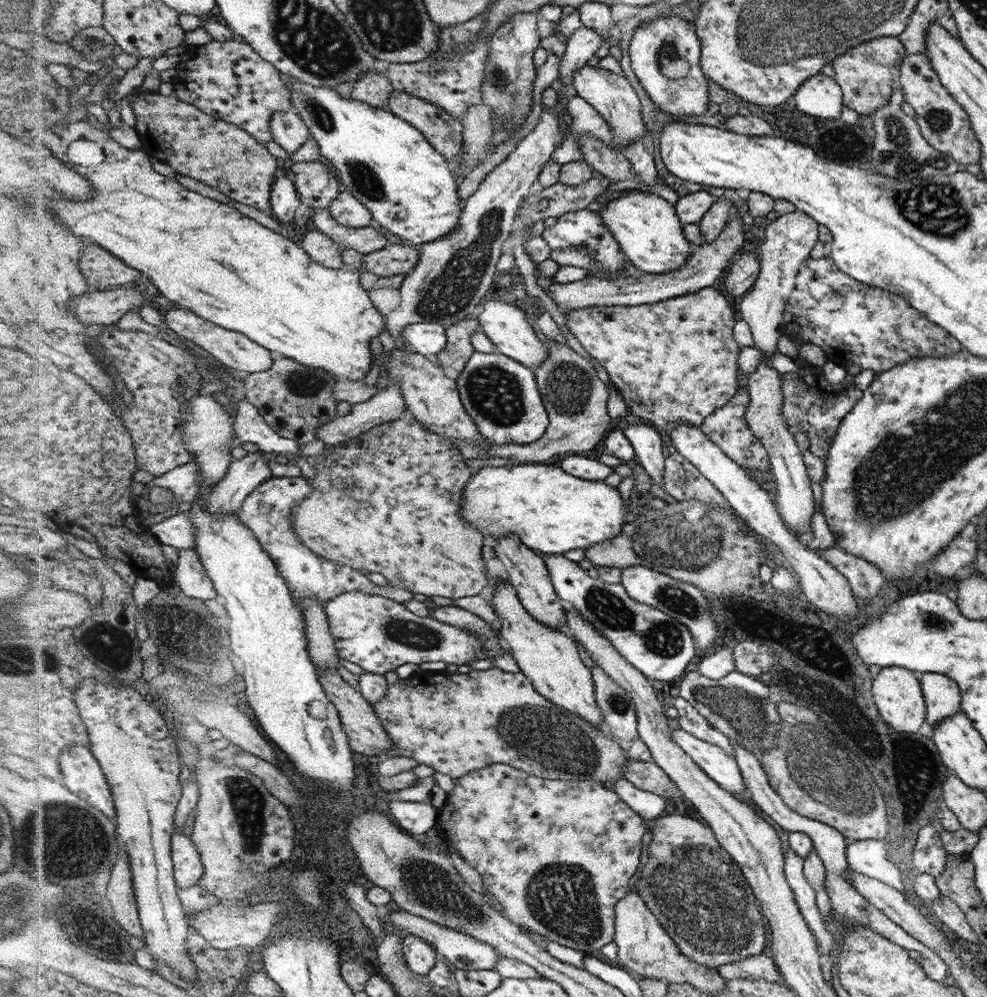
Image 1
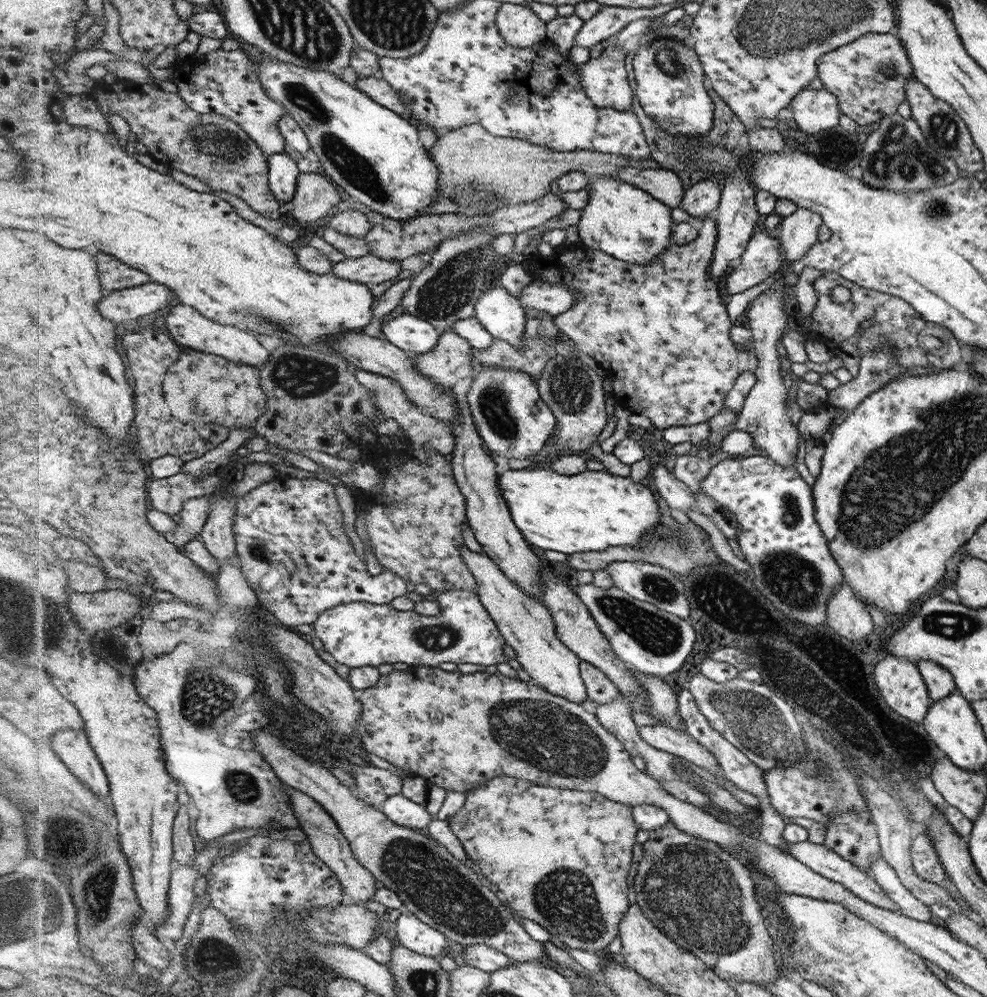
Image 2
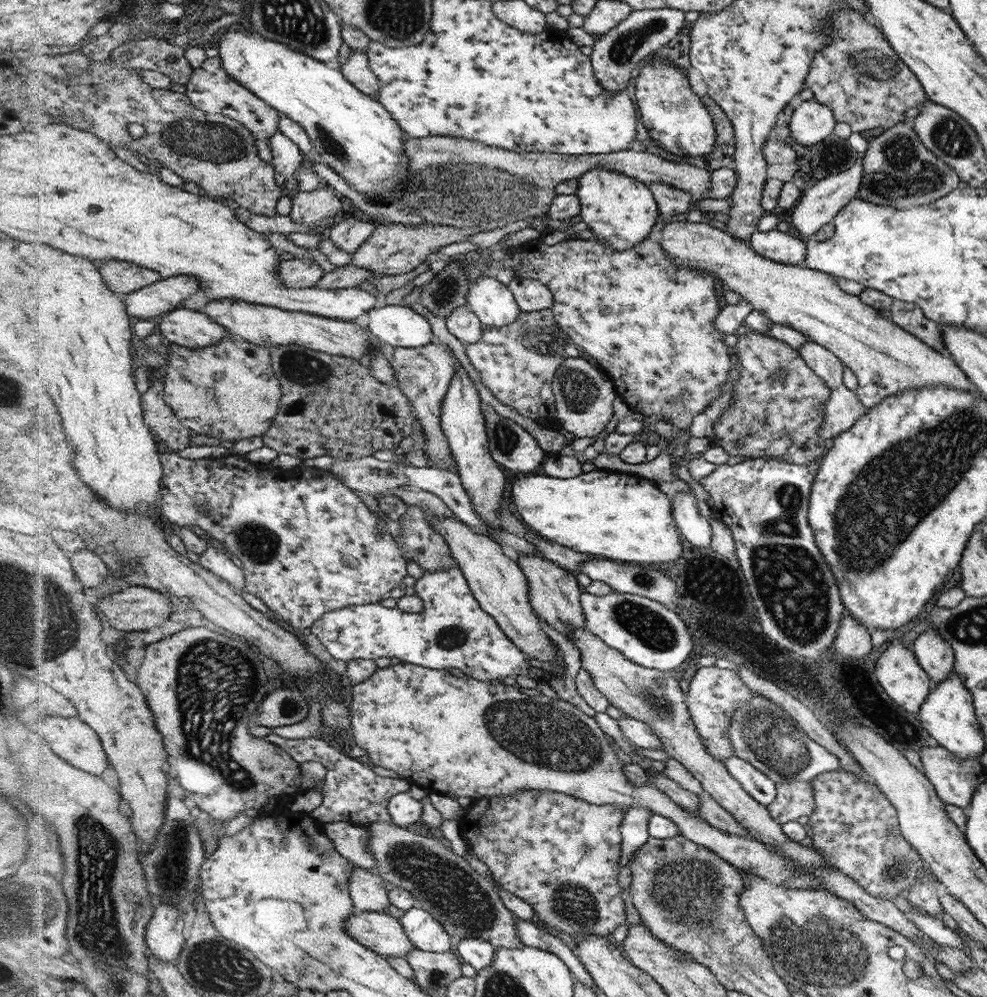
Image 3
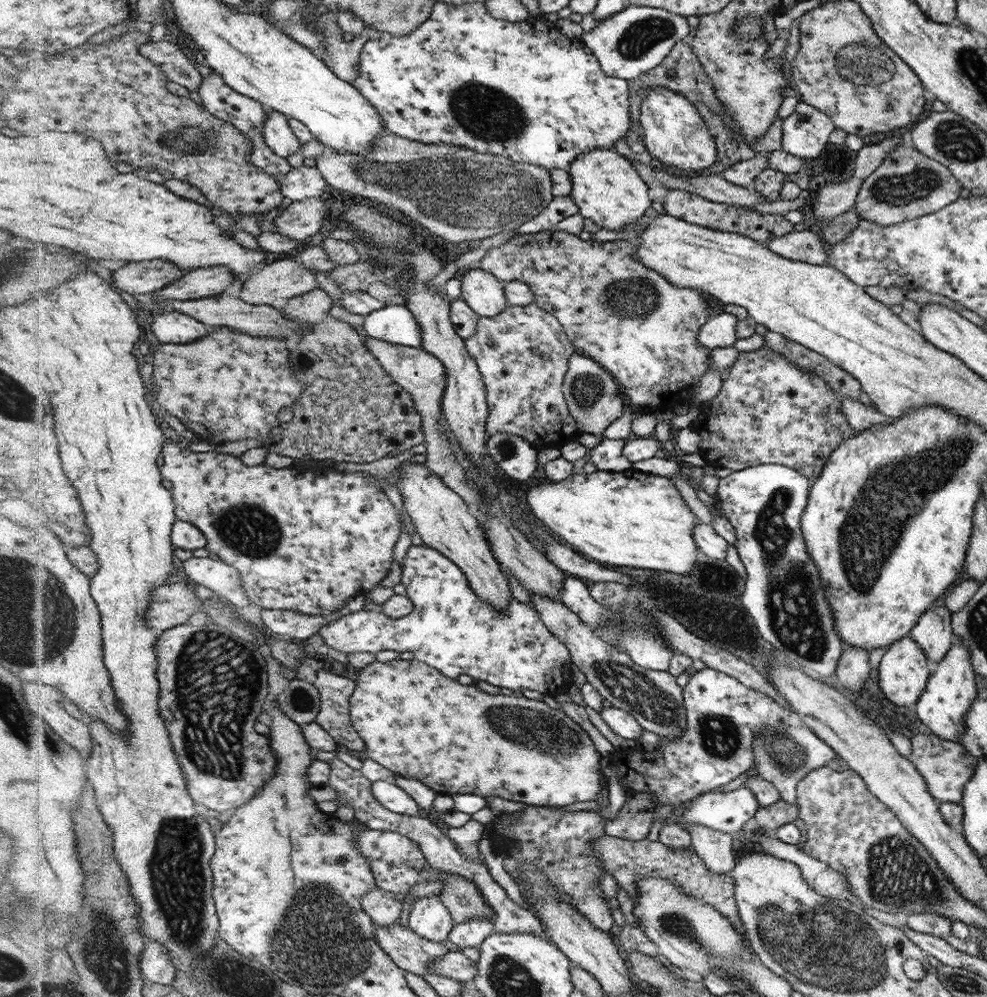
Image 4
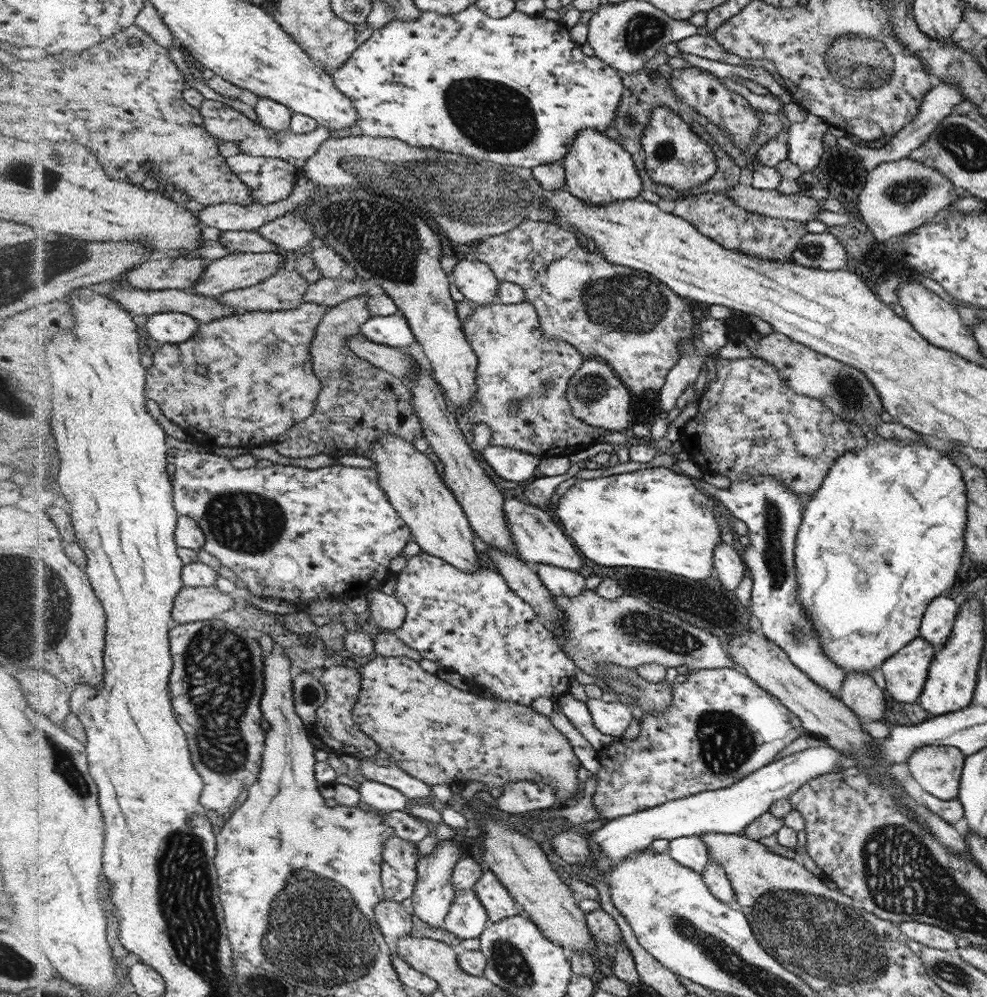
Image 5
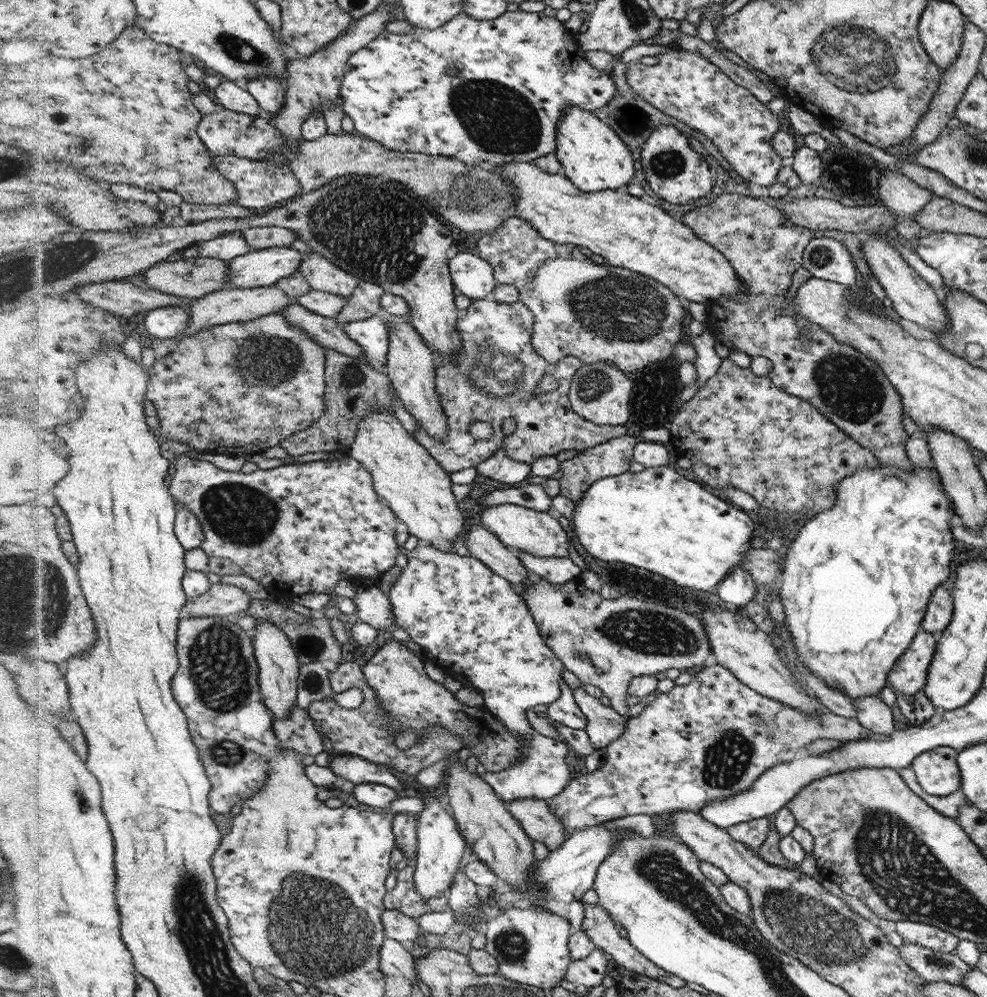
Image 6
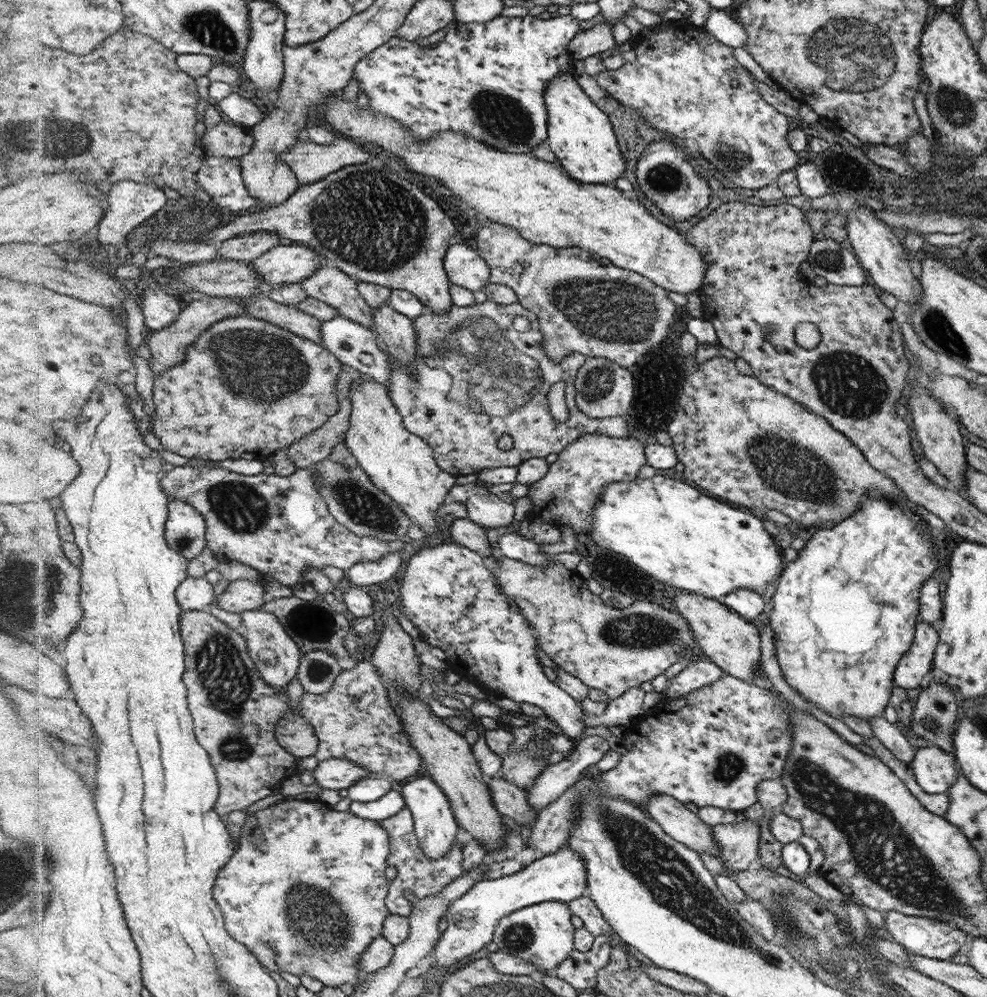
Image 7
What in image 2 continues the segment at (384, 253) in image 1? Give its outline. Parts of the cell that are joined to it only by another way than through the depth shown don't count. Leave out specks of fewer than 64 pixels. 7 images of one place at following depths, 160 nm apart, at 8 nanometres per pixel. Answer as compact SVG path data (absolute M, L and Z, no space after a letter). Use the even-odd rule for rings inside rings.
M368 254L360 258L345 258L342 262L337 262L331 273L338 278L350 279L352 282L375 285L396 278L402 271L401 261L384 260Z

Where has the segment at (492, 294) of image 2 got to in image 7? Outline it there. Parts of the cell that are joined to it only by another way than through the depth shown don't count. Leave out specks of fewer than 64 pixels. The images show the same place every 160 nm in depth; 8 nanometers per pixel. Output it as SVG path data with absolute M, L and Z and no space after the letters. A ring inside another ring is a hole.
M464 243L449 246L445 258L445 270L449 271L450 282L467 288L474 294L481 294L492 278L492 268L476 250Z

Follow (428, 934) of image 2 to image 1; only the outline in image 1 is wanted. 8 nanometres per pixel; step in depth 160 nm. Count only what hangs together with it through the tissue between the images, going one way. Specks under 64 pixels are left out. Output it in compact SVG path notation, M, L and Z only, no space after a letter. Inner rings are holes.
M405 933L402 945L404 962L412 974L427 976L438 960L441 959L430 943L417 938L417 936Z

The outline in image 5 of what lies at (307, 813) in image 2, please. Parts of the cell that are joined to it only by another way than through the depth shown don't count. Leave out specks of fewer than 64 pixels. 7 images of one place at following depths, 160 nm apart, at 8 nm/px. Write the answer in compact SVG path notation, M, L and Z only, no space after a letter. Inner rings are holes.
M385 901L376 907L376 920L386 940L394 942L411 935L412 920L401 903Z

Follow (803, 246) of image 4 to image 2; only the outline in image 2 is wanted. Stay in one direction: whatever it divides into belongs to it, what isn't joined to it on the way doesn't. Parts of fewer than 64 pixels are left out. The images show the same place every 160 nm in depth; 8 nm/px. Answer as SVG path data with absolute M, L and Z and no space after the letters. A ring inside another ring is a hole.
M757 231L742 253L742 261L726 279L728 294L734 295L766 280L783 265L783 250L777 238Z

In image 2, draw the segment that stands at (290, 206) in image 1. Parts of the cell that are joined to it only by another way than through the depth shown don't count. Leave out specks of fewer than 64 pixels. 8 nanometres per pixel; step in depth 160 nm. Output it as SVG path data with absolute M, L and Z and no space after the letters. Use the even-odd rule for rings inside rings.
M288 150L271 155L271 185L282 205L289 206L293 199L298 175L301 173L297 166L297 159L288 154Z

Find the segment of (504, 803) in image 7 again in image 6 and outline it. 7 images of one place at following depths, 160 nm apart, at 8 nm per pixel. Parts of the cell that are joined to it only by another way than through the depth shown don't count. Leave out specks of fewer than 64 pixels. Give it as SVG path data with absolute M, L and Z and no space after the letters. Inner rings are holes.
M518 799L506 804L530 838L545 844L550 851L556 850L568 838L565 826L549 809L547 801Z

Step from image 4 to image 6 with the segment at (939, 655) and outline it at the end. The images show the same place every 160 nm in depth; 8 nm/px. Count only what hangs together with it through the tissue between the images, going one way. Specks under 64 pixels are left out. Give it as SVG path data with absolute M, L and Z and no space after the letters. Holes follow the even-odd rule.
M937 586L930 598L928 612L922 621L921 629L929 633L940 634L950 624L953 615L953 600L951 594Z

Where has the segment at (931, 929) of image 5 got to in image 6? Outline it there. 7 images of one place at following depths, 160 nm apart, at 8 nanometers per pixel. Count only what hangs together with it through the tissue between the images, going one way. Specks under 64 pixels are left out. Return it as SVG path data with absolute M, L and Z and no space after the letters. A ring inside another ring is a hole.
M896 922L896 933L902 937L904 943L916 944L940 953L954 953L956 944L960 942L956 935L940 930L936 926L922 924L922 922Z

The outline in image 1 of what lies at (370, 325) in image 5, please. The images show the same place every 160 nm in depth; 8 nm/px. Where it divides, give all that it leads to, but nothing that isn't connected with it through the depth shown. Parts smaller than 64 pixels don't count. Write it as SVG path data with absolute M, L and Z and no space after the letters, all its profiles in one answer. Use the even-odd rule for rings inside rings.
M412 323L401 332L408 348L425 357L436 356L448 344L446 326L440 323Z

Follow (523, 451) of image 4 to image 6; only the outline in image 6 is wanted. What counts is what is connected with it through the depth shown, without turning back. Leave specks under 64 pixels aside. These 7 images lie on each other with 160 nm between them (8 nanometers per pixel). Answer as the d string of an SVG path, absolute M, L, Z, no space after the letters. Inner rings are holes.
M497 450L497 453L490 459L482 462L476 468L478 473L485 478L509 485L522 483L522 480L528 478L528 474L532 474L530 463L510 459L504 450Z

